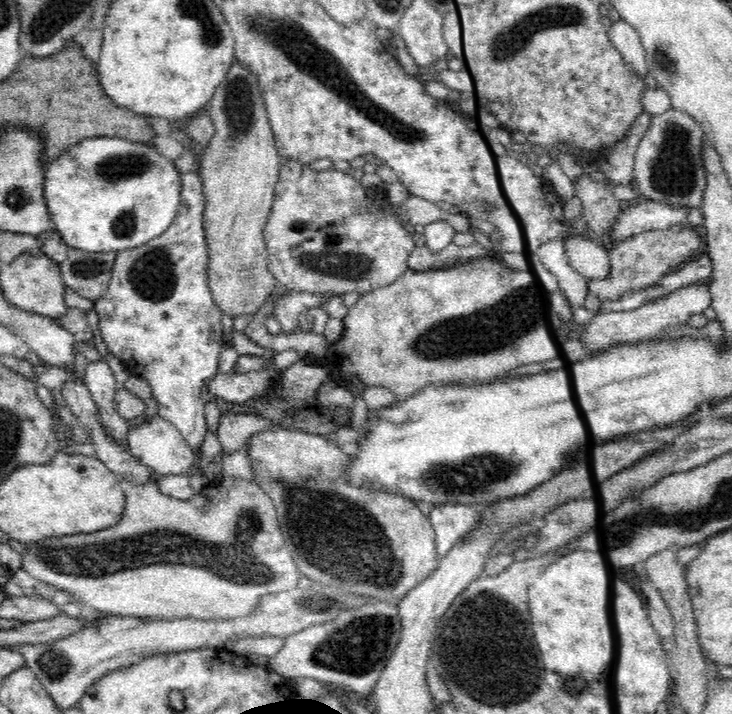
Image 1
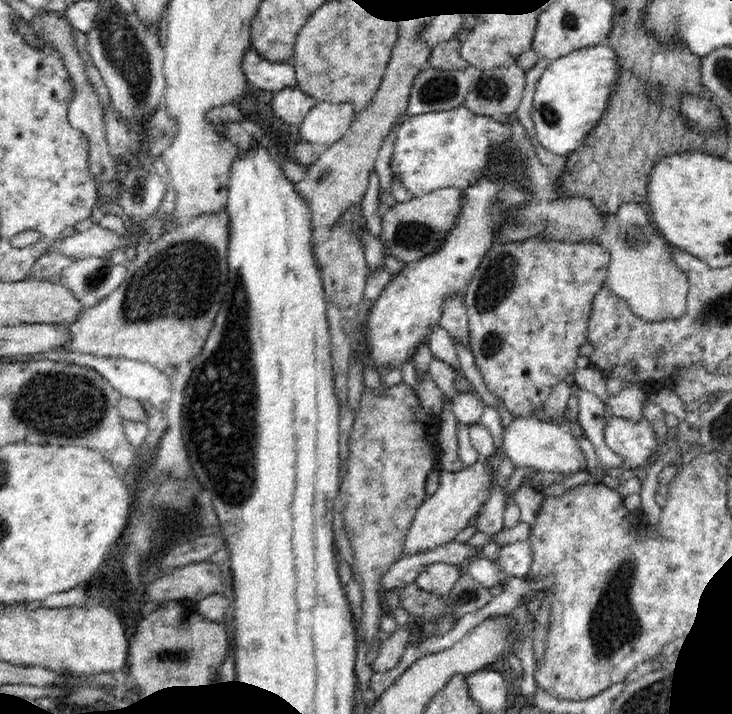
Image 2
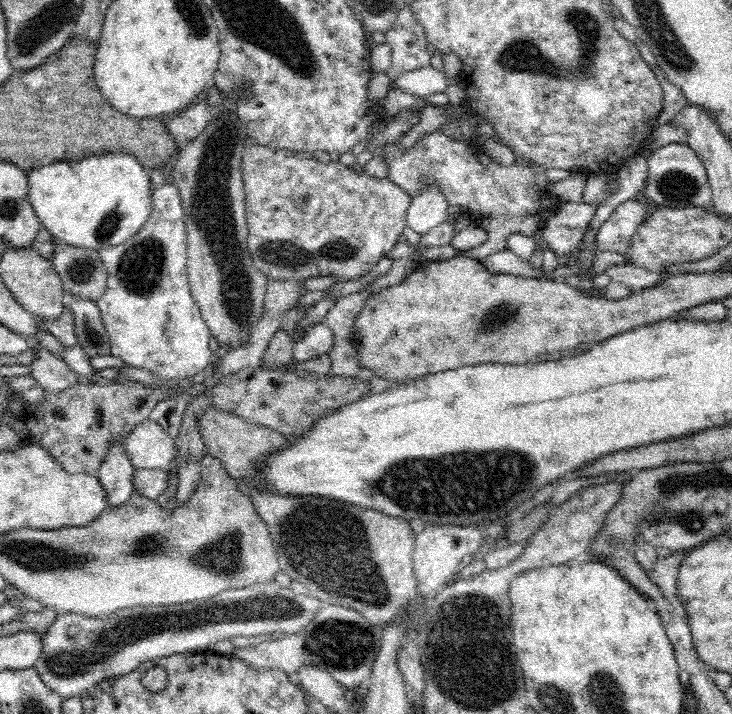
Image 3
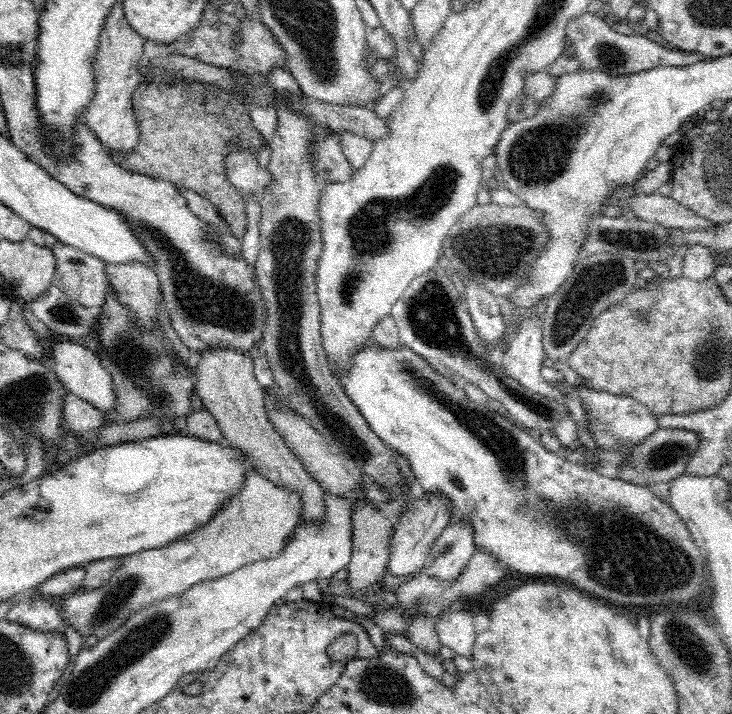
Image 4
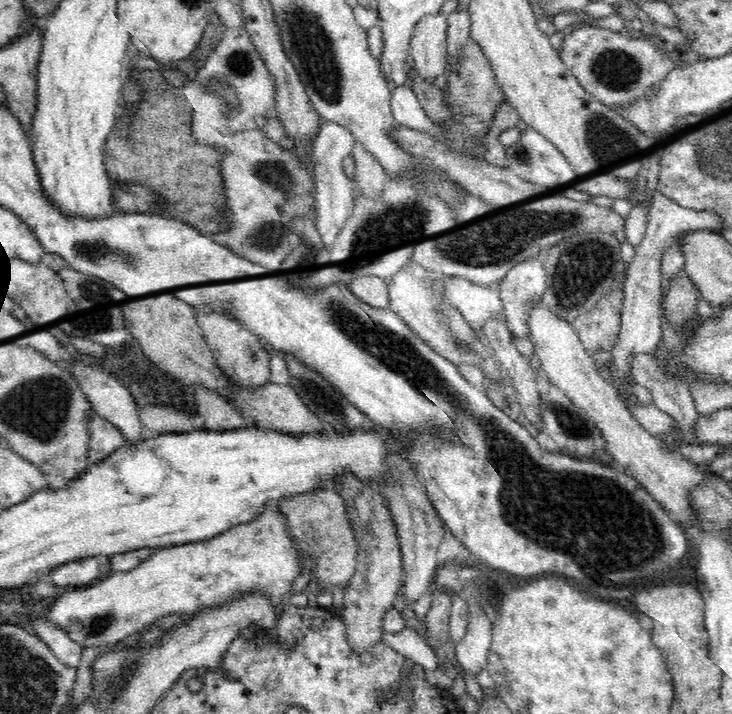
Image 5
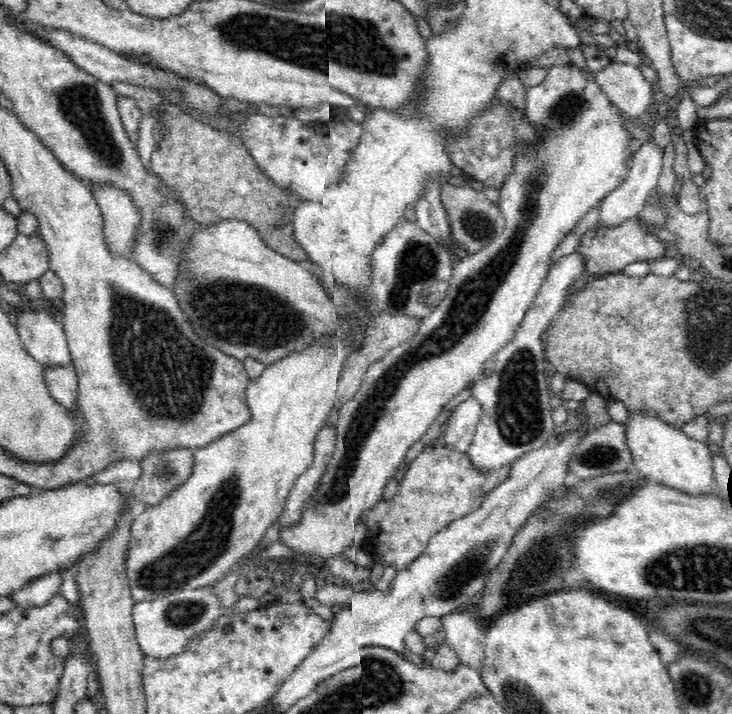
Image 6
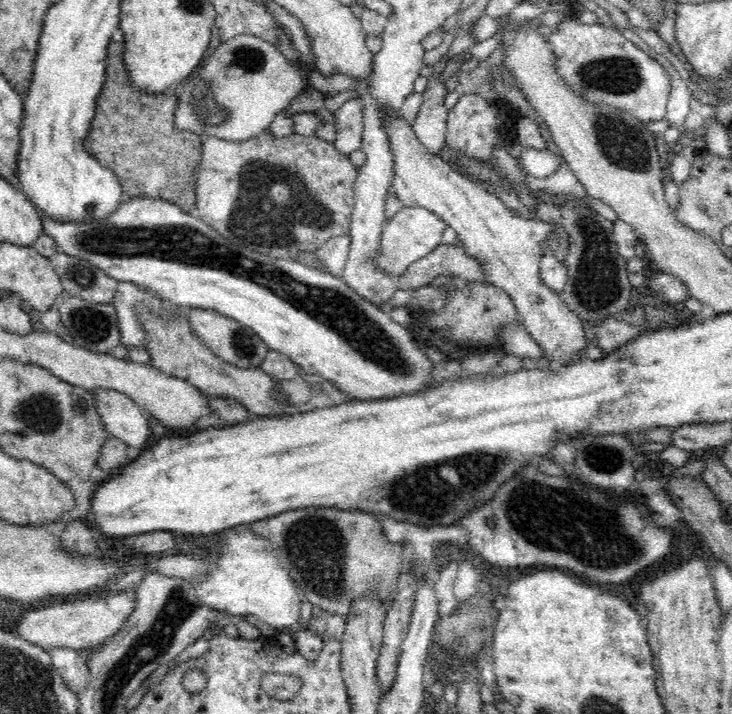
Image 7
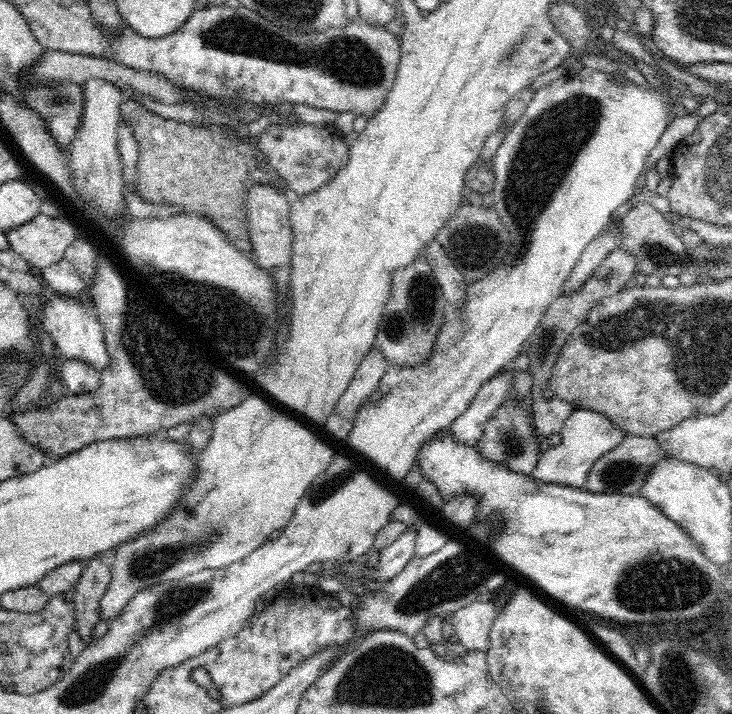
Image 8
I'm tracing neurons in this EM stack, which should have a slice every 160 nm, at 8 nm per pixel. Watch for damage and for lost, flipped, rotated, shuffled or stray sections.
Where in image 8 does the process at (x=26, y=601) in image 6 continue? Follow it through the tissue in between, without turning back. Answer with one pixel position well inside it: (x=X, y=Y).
(x=65, y=579)

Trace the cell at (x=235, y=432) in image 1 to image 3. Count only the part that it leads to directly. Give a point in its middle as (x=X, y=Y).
(x=139, y=555)

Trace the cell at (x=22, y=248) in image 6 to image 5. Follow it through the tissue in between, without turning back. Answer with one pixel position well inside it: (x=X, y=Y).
(x=39, y=289)

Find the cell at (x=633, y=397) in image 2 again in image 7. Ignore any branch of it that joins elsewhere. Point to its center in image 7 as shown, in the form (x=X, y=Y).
(x=349, y=118)

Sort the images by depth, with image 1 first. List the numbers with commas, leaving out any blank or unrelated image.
1, 3, 2, 7, 5, 4, 8, 6

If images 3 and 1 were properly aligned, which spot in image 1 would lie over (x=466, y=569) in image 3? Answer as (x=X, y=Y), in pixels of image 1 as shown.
(x=478, y=567)

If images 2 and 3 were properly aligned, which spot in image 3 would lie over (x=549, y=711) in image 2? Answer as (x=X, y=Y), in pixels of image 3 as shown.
(x=684, y=117)

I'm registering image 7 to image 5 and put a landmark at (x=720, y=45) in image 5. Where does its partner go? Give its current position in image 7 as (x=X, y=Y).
(x=723, y=40)

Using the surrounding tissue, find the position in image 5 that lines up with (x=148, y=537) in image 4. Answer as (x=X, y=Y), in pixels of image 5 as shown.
(x=153, y=538)

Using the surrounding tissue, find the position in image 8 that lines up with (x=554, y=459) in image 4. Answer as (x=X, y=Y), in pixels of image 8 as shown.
(x=540, y=474)

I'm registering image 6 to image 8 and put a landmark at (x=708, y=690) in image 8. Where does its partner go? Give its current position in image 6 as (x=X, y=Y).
(x=717, y=671)

